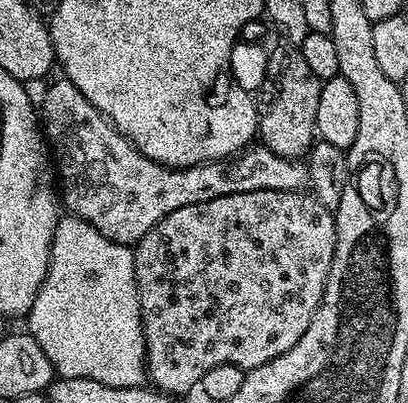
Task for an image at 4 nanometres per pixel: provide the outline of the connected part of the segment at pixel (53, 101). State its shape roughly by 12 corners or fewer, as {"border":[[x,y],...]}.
{"border":[[66,79],[41,107],[61,201],[134,247],[221,195],[308,188],[261,143],[157,163]]}

